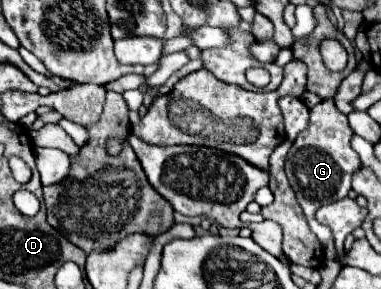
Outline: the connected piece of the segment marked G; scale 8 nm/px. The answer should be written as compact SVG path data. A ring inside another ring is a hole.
M332 98L310 108L310 126L298 134L286 158L286 176L306 216L314 216L320 206L342 200L350 192L350 178L360 168L360 156L350 146L352 134L348 118L334 108Z

